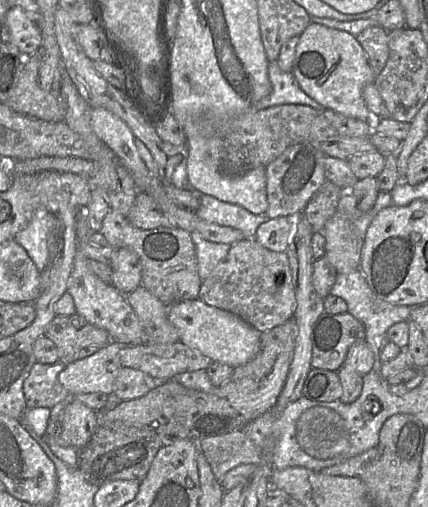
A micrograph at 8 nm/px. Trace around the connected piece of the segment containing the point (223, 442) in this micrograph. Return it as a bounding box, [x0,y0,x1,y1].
[198,431,261,483]

